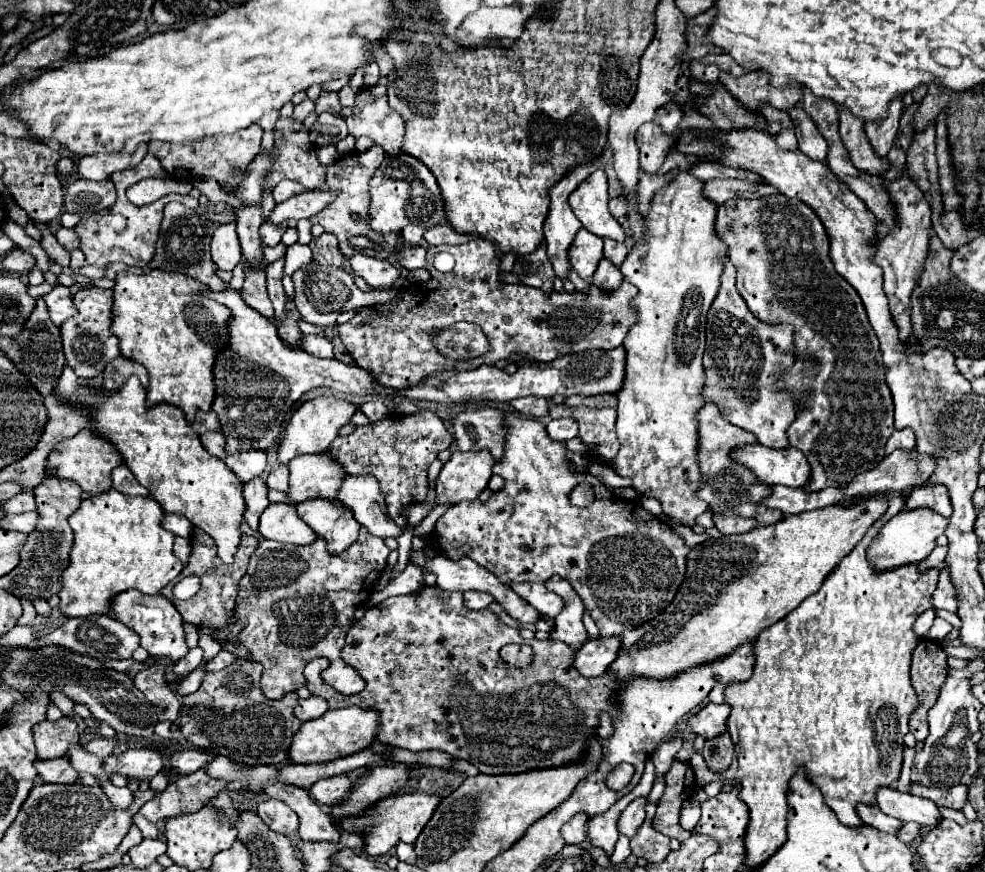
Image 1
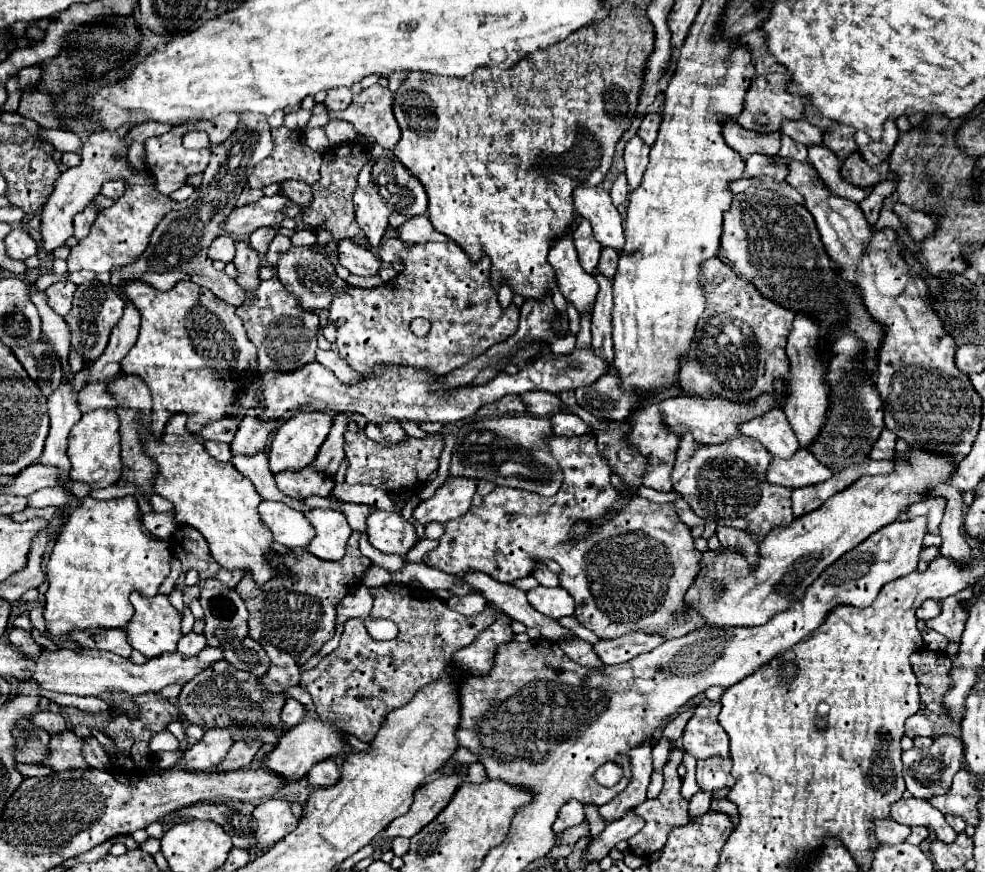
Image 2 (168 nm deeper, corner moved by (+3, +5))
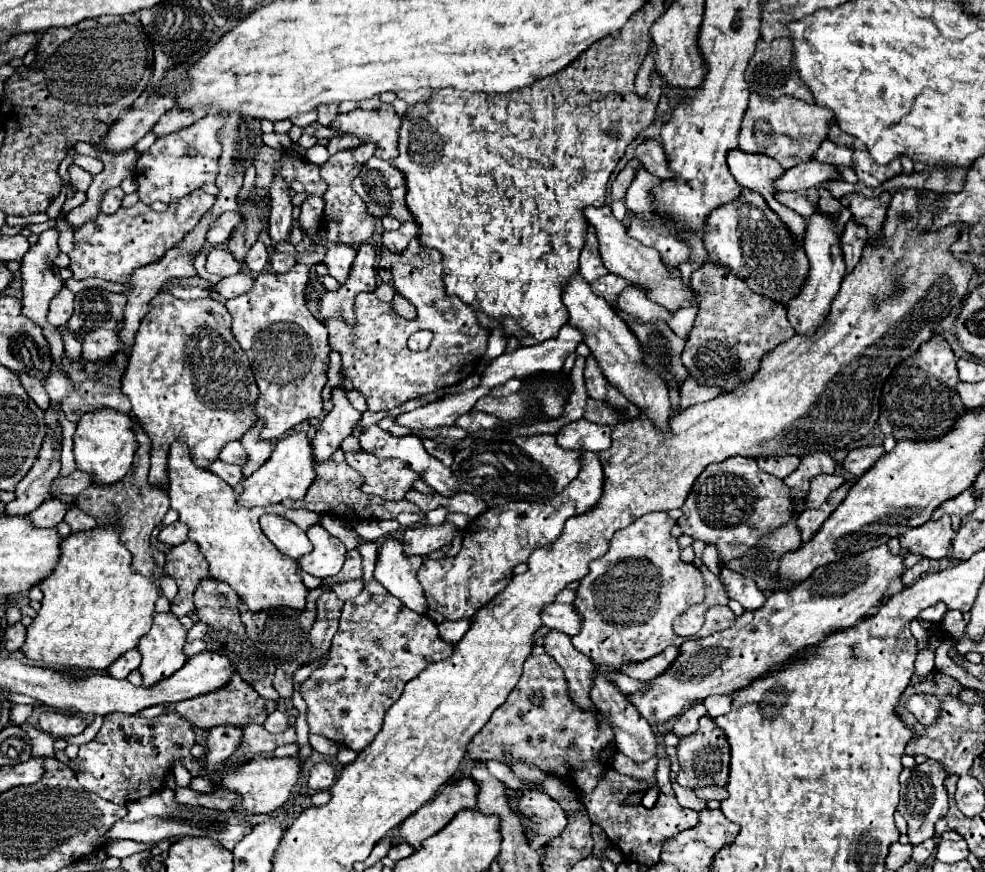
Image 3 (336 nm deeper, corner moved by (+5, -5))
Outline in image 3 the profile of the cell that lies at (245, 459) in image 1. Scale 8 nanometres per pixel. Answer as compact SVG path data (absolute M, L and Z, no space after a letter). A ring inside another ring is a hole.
M323 242L315 244L315 252L311 254L301 254L297 258L297 264L285 272L285 274L259 274L255 278L255 284L249 292L231 298L225 302L229 314L233 316L231 332L243 352L247 354L257 386L259 386L259 400L255 404L255 414L257 420L265 422L263 428L263 438L265 440L277 440L281 438L287 430L293 426L301 424L303 420L311 420L321 416L323 412L323 400L321 400L321 390L327 384L327 366L329 366L329 340L327 340L327 328L321 324L305 306L305 286L309 282L309 266L321 264L325 258L327 246Z

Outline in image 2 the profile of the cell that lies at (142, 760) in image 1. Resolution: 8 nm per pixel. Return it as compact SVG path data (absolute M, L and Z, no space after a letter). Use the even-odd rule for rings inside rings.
M161 730L159 734L155 734L149 742L149 750L151 754L163 752L163 750L177 750L179 748L179 740L169 732L169 730Z

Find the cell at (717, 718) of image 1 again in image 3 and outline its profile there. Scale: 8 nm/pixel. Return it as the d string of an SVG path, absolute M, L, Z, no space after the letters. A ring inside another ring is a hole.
M703 716L699 720L699 730L695 734L683 736L677 746L677 758L679 758L679 772L677 772L677 784L683 788L699 790L705 786L727 786L729 776L729 742L725 740L725 732L715 726L711 716Z

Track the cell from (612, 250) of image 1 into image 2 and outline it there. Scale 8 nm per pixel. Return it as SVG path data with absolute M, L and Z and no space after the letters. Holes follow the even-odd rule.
M603 248L601 250L601 260L599 260L599 266L597 270L605 276L605 278L613 278L615 276L615 268L617 268L617 252L611 250L611 248Z

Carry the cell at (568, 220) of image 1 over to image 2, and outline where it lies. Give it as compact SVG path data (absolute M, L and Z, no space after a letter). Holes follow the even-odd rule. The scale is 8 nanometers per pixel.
M573 230L563 234L559 240L551 240L549 264L555 270L557 288L563 290L563 296L579 312L591 310L599 286L595 278L587 274L577 260L577 252L573 246Z

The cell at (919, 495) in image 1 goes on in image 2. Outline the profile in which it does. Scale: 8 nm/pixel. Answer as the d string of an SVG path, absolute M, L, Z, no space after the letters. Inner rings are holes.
M923 496L921 502L909 506L907 518L927 516L927 520L929 520L929 532L937 534L941 518L943 518L943 512L945 512L945 502L947 500L943 496Z

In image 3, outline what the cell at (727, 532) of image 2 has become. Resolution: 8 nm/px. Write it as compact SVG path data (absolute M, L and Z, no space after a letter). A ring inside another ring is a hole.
M721 566L721 574L719 574L729 598L737 600L745 610L755 610L761 608L767 600L767 596L763 592L757 592L757 586L751 578L745 578L725 566Z

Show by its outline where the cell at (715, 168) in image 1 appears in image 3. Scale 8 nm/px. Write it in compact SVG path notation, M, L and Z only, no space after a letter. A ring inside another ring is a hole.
M817 160L801 162L787 170L779 180L775 180L775 186L785 192L785 190L807 190L813 186L819 186L823 182L833 182L841 180L841 174L837 172L837 166L823 164Z

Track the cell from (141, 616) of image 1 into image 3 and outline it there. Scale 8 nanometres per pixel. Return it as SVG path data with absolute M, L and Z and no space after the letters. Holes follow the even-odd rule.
M155 614L151 630L139 640L137 646L143 656L143 662L139 666L143 674L143 686L155 686L159 680L165 680L167 676L175 674L179 668L185 666L185 638L187 630L181 626L175 614Z

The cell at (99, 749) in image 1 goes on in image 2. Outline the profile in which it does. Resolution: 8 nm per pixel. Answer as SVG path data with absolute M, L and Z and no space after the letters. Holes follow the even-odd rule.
M67 730L65 734L59 734L59 736L51 738L51 742L49 742L51 756L47 760L43 760L41 764L51 766L57 772L75 770L75 768L87 770L91 766L85 762L83 746L85 746L85 740L75 736L71 730Z

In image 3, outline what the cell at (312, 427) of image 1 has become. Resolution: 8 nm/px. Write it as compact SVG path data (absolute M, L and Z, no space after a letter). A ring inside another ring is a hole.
M293 432L279 440L273 448L271 458L255 470L251 476L247 476L241 482L241 494L239 494L239 504L245 508L253 506L269 506L269 504L279 504L285 498L291 500L301 500L315 480L315 470L313 470L313 448L311 442L307 440L305 432Z

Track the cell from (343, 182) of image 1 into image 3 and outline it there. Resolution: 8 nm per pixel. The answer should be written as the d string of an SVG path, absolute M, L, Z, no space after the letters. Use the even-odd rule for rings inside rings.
M350 150L332 155L327 164L321 166L321 178L329 186L323 198L325 198L325 238L331 244L349 244L353 248L359 248L375 232L375 218L369 216L369 212L365 208L365 202L351 188L351 182L357 176L359 170L361 170L361 166L355 162ZM333 220L339 220L341 224L335 224Z

